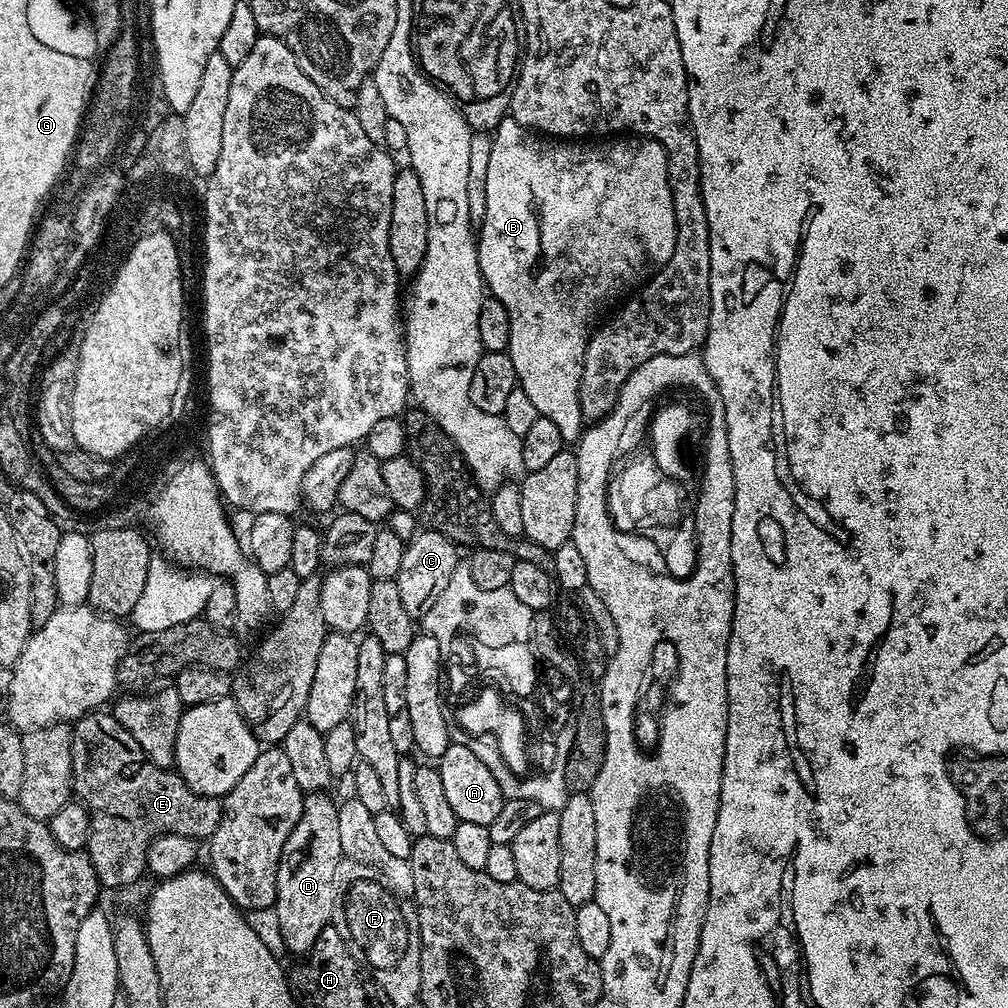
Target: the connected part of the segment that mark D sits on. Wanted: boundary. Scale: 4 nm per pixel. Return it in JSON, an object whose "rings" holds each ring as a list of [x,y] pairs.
{"rings":[[[310,792],[305,795],[302,818],[290,830],[282,858],[276,871],[276,903],[278,926],[282,926],[282,942],[289,953],[307,954],[318,942],[318,934],[333,923],[336,914],[336,871],[342,859],[342,842],[338,842],[338,804],[328,794]]]}

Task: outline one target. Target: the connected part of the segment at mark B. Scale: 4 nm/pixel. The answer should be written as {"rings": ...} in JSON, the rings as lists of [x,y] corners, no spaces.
{"rings":[[[505,118],[491,133],[491,137],[492,161],[490,167],[486,169],[486,218],[482,225],[484,236],[482,232],[482,239],[478,244],[484,282],[487,291],[498,302],[502,302],[502,306],[506,306],[510,314],[510,342],[507,354],[514,362],[518,387],[526,390],[526,395],[530,398],[530,402],[534,402],[540,416],[550,418],[550,422],[554,422],[554,426],[562,430],[562,438],[565,442],[576,442],[579,441],[580,433],[586,427],[586,421],[580,409],[580,379],[584,355],[588,340],[592,337],[594,325],[601,319],[600,312],[607,313],[617,301],[651,280],[657,270],[666,266],[666,262],[670,262],[670,254],[674,254],[676,249],[674,198],[668,177],[666,150],[658,141],[651,138],[616,138],[611,142],[600,143],[569,142],[564,138],[541,138],[539,135],[529,134],[518,121],[511,118]]]}

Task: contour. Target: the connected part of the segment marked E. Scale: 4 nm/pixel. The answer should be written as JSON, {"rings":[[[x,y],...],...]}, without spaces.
{"rings":[[[90,711],[75,721],[71,730],[73,795],[87,809],[91,818],[86,851],[103,889],[124,888],[136,883],[147,871],[149,847],[166,833],[182,834],[195,840],[211,839],[221,822],[223,801],[217,796],[198,795],[186,786],[179,773],[157,766],[111,711]]]}

